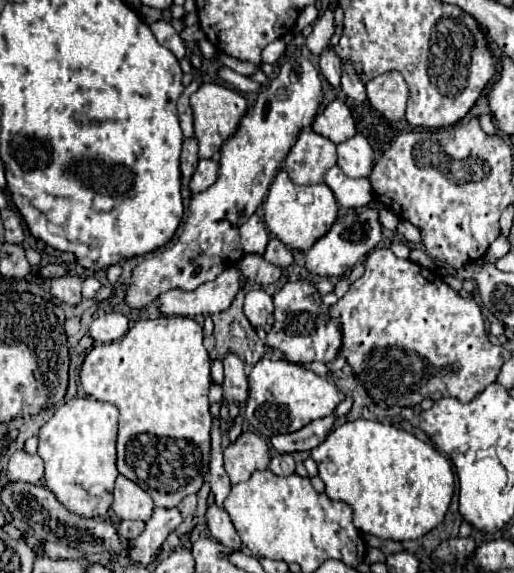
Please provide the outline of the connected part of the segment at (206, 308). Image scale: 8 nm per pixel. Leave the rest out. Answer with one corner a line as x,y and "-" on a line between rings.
238,266
226,268
216,280
204,282
192,292
170,290
158,298
158,306
166,316
200,316
218,314
228,310
234,302
238,290
242,290
244,278

